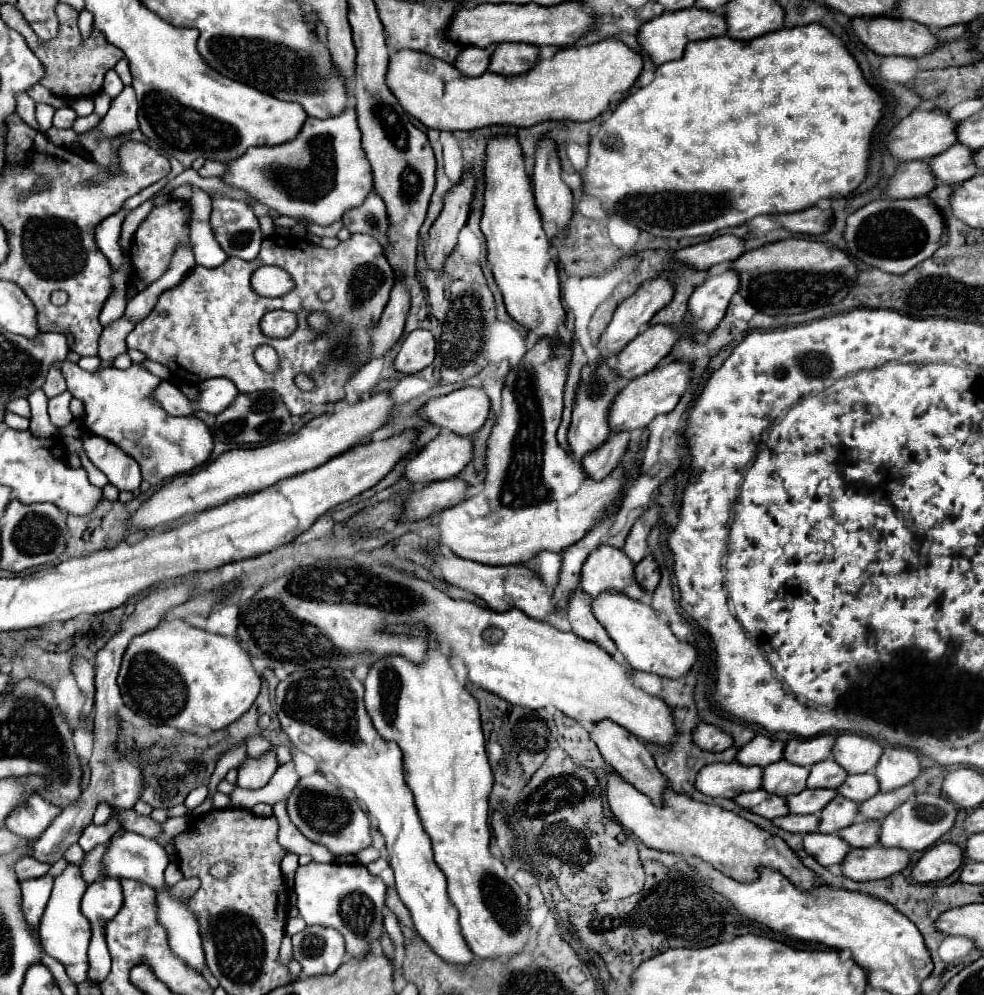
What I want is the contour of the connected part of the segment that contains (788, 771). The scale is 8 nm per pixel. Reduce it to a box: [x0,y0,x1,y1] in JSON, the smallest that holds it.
[763,760,809,798]

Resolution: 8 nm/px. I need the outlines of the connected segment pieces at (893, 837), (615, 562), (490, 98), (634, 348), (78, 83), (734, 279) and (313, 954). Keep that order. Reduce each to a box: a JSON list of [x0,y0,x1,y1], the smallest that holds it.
[[879,794,957,852],[579,546,649,600],[387,38,643,132],[615,324,679,380],[1,3,123,98],[685,268,739,334],[293,926,345,976]]

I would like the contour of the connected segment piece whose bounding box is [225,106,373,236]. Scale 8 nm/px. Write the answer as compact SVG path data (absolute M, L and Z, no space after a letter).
M349 106L349 110L345 110L343 114L339 114L335 118L325 118L325 120L307 118L299 136L293 142L281 144L281 146L249 148L247 154L243 154L235 162L231 162L229 172L225 176L225 182L245 190L257 202L269 206L271 210L275 210L283 216L291 216L291 218L301 220L303 226L293 226L291 228L295 236L307 234L307 224L329 226L329 224L341 220L345 210L361 206L361 202L365 202L367 194L373 188L371 168L369 168L369 162L367 162L367 158L361 150L361 132L357 128L355 108Z

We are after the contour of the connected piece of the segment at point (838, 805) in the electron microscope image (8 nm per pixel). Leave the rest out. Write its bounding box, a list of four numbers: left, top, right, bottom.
[819,794,859,834]

